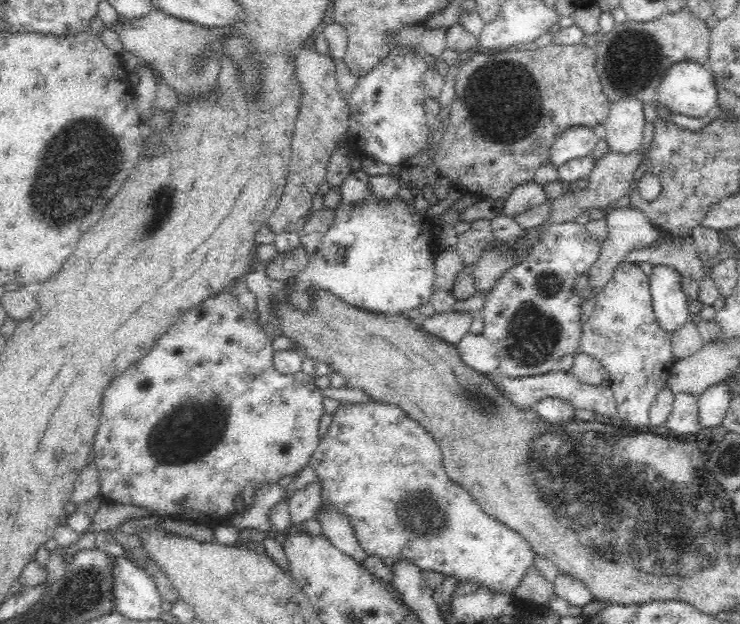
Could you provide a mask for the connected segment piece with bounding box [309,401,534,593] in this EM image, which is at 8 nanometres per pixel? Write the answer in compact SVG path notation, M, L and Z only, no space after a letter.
M375 401L375 403L341 404L333 414L333 420L328 430L327 435L320 440L317 449L312 454L309 467L314 469L316 476L318 476L321 484L323 484L322 507L336 506L340 508L340 511L348 514L348 519L353 523L356 537L367 555L378 554L380 558L386 560L385 563L390 568L395 560L410 558L422 570L441 572L446 576L454 574L458 583L460 581L472 581L484 585L484 587L488 587L488 589L492 589L496 593L498 591L513 592L516 584L522 582L521 577L526 572L526 568L533 564L534 552L531 546L526 543L526 539L522 538L521 535L518 535L509 527L498 523L496 519L486 514L464 488L461 488L447 478L443 468L443 457L439 445L422 426L415 420L408 418L402 409L378 401Z

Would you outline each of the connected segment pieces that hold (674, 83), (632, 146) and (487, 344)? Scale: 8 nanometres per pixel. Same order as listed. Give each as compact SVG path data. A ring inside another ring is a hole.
M682 62L672 66L661 79L657 102L675 114L706 118L717 100L714 76L707 66Z
M624 98L612 103L607 120L605 142L609 152L614 154L634 154L642 144L645 119L643 104L635 98Z
M466 333L456 344L460 358L472 370L490 376L497 371L499 362L493 344L482 334Z

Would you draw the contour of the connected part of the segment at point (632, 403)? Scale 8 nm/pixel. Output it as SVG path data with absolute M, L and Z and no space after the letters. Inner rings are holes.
M621 261L614 267L612 279L597 292L595 306L583 324L577 352L598 359L606 369L606 383L616 403L616 416L632 426L649 424L649 406L666 379L675 360L671 353L671 335L660 330L652 312L649 279L638 264Z

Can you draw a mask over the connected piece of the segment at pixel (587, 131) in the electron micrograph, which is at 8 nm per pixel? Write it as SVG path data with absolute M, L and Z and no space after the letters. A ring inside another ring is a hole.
M574 126L566 128L557 138L550 150L549 160L556 166L570 159L588 156L600 141L594 128Z

